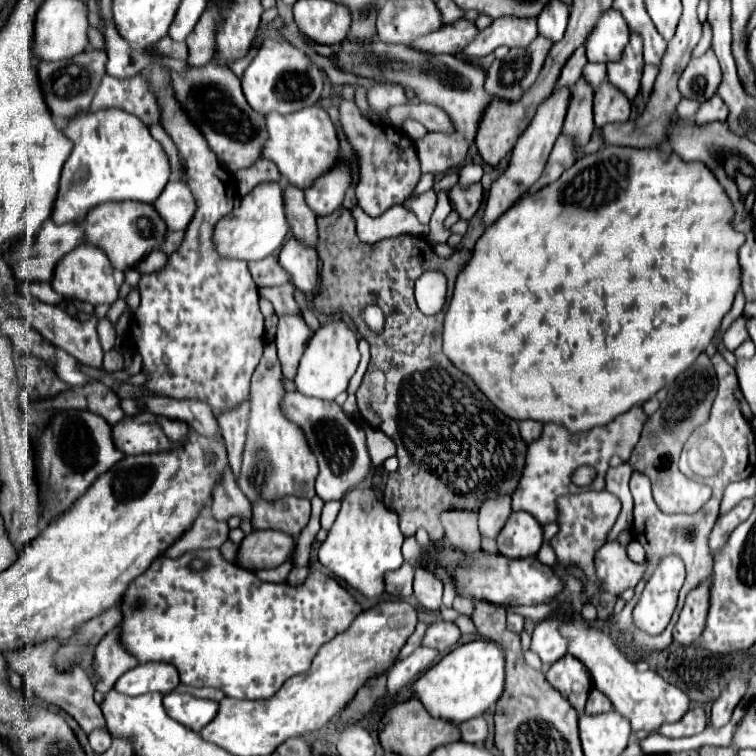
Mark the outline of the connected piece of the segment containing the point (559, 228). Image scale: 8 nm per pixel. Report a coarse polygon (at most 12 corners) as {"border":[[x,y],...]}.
{"border":[[602,147],[476,241],[444,355],[516,421],[646,403],[740,287],[704,163]]}

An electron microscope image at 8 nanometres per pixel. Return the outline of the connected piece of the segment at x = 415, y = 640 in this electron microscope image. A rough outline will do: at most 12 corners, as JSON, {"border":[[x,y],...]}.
{"border":[[418,623],[398,653],[398,659],[408,657],[422,641],[426,623]]}

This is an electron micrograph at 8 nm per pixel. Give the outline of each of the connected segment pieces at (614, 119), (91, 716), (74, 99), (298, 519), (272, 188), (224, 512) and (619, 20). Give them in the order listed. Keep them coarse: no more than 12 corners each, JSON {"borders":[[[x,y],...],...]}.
{"borders":[[[604,81],[594,91],[594,123],[624,123],[630,101]],[[58,639],[8,653],[8,669],[86,733],[104,725],[80,669],[52,667]],[[106,53],[38,63],[38,83],[54,117],[88,109]],[[300,497],[252,503],[254,529],[298,537],[310,519]],[[280,181],[258,183],[214,231],[220,255],[274,255],[290,225]],[[224,469],[212,491],[212,515],[250,517],[250,501]],[[604,11],[586,39],[590,63],[618,61],[630,29]]]}

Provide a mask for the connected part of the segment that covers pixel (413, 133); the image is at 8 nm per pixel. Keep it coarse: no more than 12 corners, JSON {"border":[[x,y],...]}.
{"border":[[406,119],[402,129],[412,137],[420,139],[426,127],[420,121]]}

